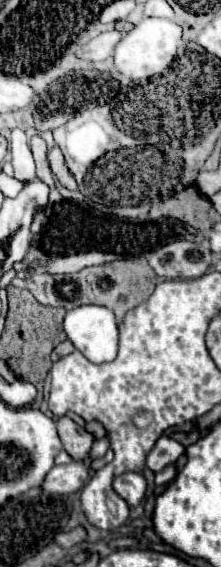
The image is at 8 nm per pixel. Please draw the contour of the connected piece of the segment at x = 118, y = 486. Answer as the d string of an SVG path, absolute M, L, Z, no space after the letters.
M124 473L114 479L112 487L128 505L136 507L146 493L146 479L140 473Z

